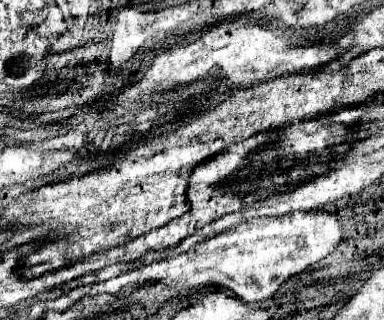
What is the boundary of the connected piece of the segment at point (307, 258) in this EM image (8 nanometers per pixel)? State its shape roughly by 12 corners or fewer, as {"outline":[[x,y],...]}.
{"outline":[[332,213],[246,219],[160,283],[264,301],[334,253]]}

